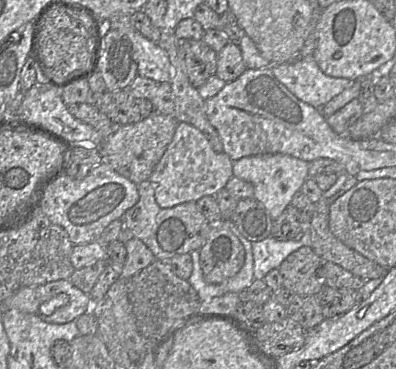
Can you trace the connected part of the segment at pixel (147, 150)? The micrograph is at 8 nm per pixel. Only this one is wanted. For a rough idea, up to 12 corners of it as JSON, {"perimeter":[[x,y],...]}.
{"perimeter":[[154,112],[115,126],[102,162],[137,185],[148,180],[178,123]]}

